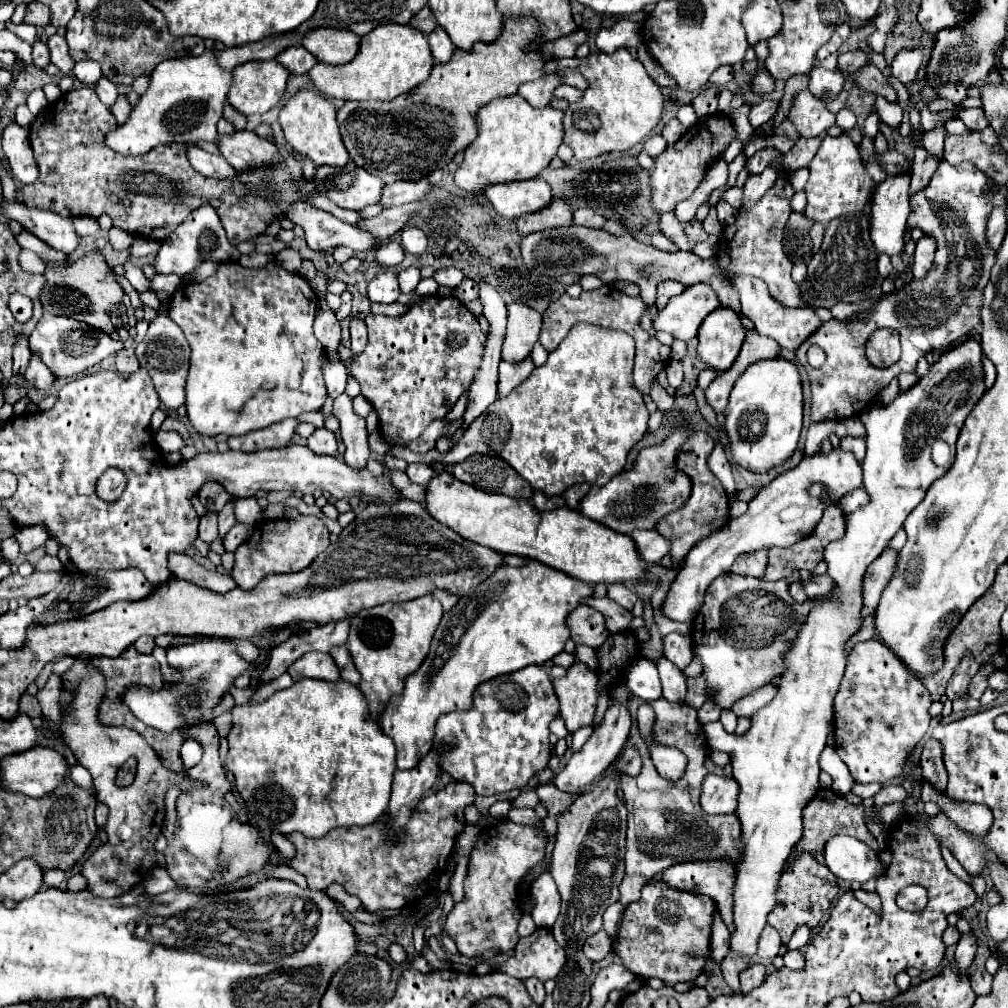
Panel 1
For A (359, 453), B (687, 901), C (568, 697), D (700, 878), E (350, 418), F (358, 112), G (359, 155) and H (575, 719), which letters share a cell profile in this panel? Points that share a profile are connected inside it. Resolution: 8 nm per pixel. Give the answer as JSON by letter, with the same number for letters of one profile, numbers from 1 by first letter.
{"A":1,"B":2,"C":3,"D":4,"E":1,"F":5,"G":5,"H":3}

